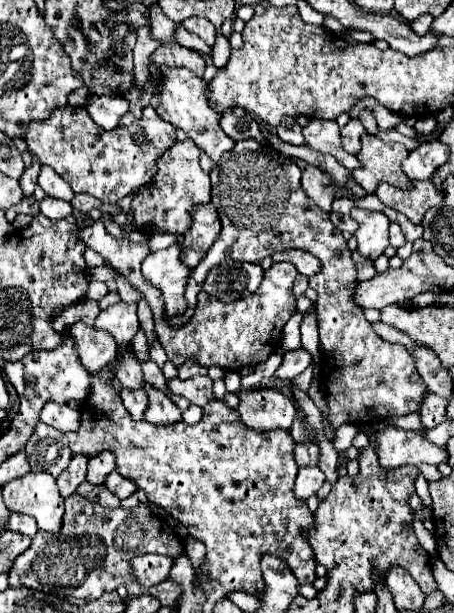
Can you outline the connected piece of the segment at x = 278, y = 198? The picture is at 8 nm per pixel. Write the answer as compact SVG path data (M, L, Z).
M245 139L235 143L233 151L225 153L225 157L221 157L221 161L217 161L215 169L211 171L211 203L217 207L219 217L221 217L221 233L217 237L217 241L211 245L211 249L207 251L207 255L199 261L197 267L191 269L189 281L187 281L187 291L185 291L185 299L187 299L187 311L183 315L171 317L167 325L171 325L173 329L179 329L181 325L185 325L195 311L197 305L197 295L203 287L203 281L207 277L207 273L219 265L225 259L235 259L235 261L247 261L247 263L259 263L263 257L273 255L277 251L283 249L303 249L313 253L317 259L321 259L323 269L319 273L309 277L309 287L317 291L317 325L319 325L319 339L321 339L321 349L325 355L325 367L321 371L323 375L323 391L327 395L329 401L329 409L331 409L331 423L337 429L343 423L351 423L351 425L373 425L379 423L383 419L391 419L391 417L401 417L401 415L409 415L419 411L419 403L425 395L425 383L415 367L415 359L411 357L411 353L407 351L407 347L403 345L393 345L387 341L381 341L381 337L373 331L371 323L365 319L363 309L353 305L349 301L349 297L345 297L345 289L349 289L349 285L353 285L355 279L355 263L351 259L351 251L347 247L347 241L343 237L343 233L337 233L337 227L329 221L329 215L321 209L317 209L317 205L313 205L313 201L309 201L309 197L305 197L305 193L301 193L301 171L299 167L287 159L285 155L281 155L277 149L273 149L271 145L261 145L253 139Z

